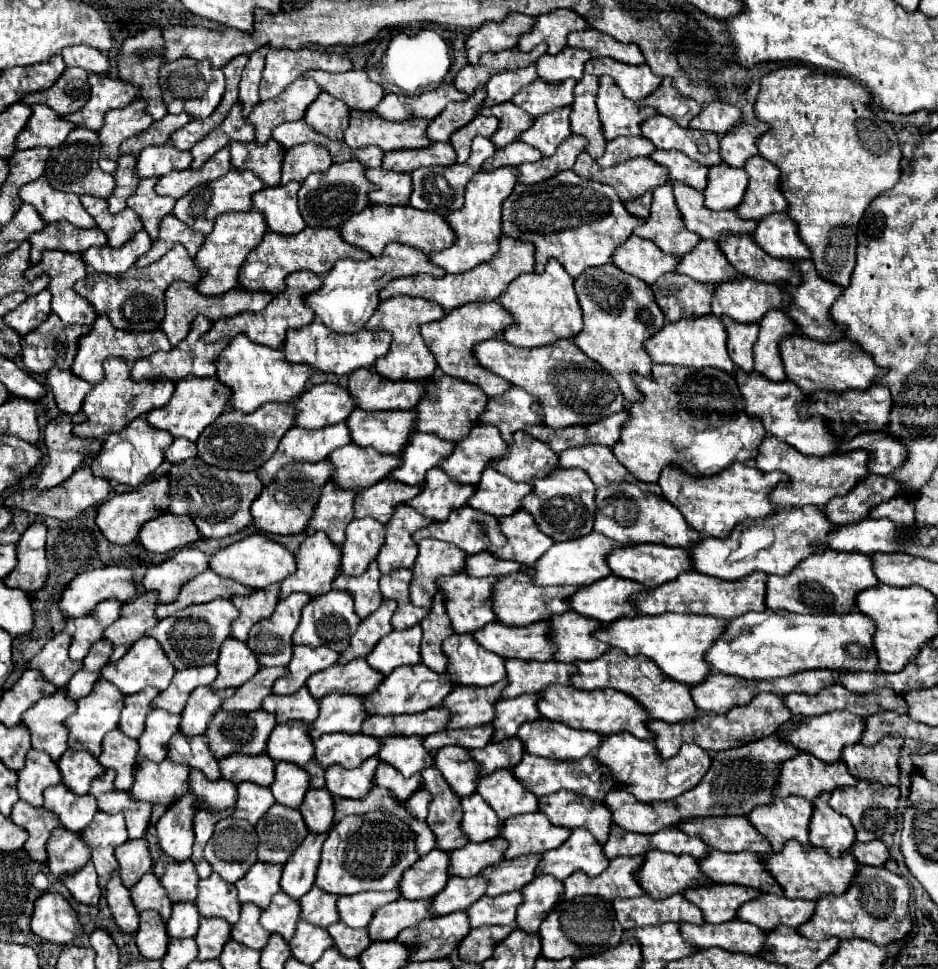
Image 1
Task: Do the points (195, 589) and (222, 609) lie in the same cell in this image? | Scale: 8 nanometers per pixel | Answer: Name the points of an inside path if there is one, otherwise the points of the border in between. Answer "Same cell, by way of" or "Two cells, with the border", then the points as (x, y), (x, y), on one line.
Two cells, with the border (159, 619), (168, 618), (168, 616), (175, 614), (178, 610), (183, 610), (184, 608), (193, 606), (194, 604), (203, 604), (217, 599), (231, 599)

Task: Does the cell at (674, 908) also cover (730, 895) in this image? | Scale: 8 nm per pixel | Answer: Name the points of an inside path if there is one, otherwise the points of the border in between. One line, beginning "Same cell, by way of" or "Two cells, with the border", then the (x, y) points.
Two cells, with the border (684, 894), (688, 902), (695, 904), (696, 906), (698, 906), (699, 911), (702, 911), (705, 923)

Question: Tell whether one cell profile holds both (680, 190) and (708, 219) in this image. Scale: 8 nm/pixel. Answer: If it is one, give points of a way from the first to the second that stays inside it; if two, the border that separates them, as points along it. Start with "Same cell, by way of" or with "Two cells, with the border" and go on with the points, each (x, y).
Same cell, by way of (690, 211)

